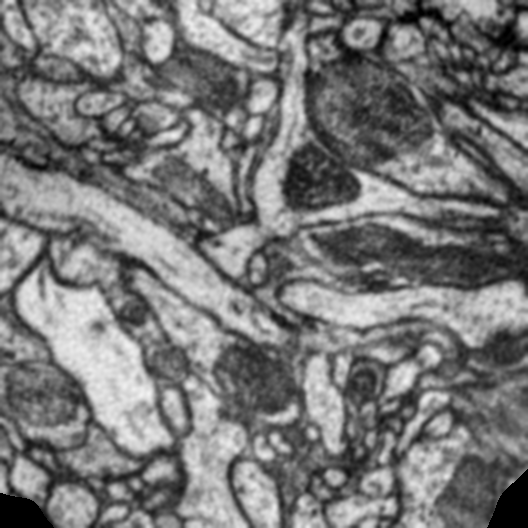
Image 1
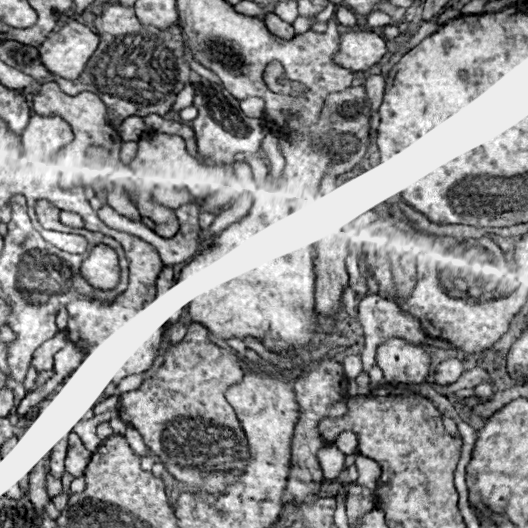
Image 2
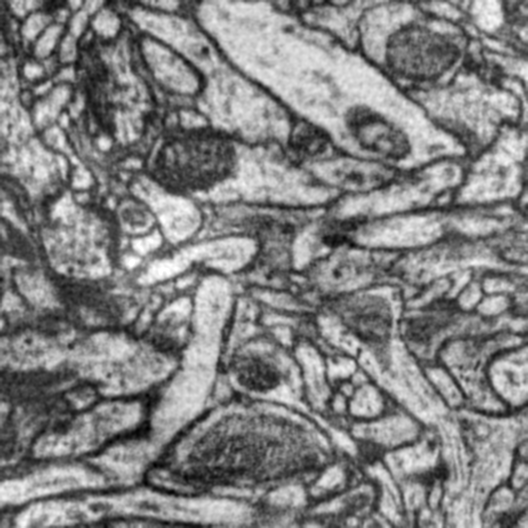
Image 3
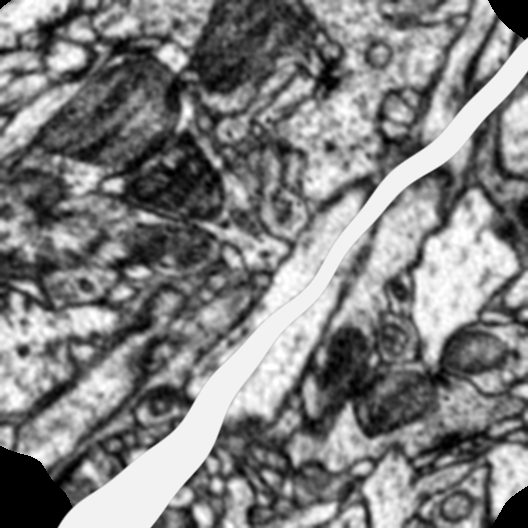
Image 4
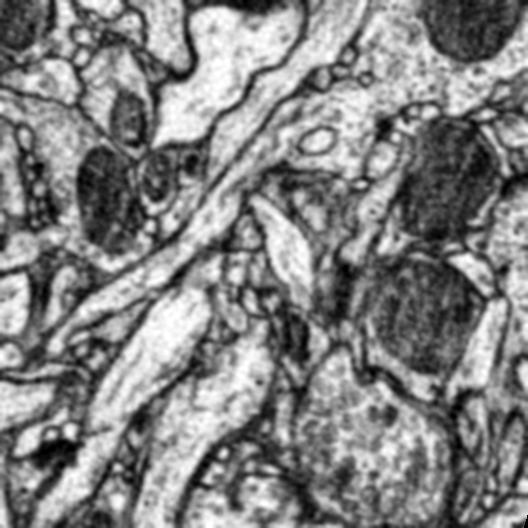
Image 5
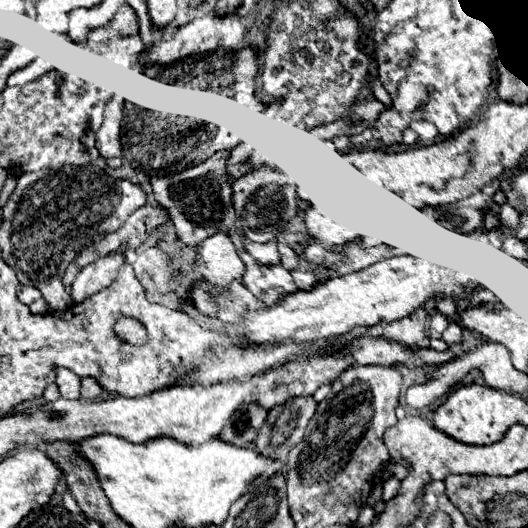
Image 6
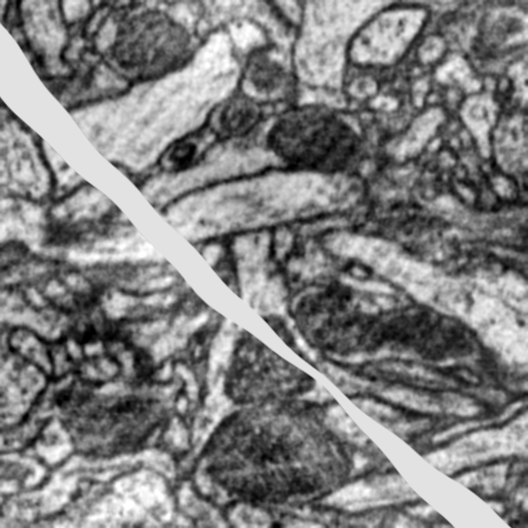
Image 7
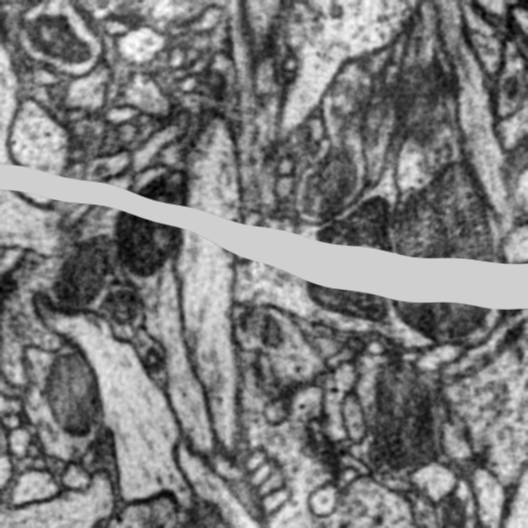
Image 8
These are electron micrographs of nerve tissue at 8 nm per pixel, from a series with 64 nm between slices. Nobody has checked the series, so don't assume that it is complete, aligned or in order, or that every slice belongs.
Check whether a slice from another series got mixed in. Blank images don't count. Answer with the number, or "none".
2

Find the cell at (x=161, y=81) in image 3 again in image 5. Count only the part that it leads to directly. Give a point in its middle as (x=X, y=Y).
(x=2, y=310)

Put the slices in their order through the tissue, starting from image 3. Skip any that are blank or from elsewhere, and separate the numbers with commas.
3, 1, 7, 8, 4, 6, 5

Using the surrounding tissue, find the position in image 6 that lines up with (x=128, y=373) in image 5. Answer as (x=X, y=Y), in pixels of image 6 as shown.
(x=432, y=285)

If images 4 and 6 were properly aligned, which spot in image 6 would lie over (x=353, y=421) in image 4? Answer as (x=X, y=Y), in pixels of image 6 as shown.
(x=370, y=384)

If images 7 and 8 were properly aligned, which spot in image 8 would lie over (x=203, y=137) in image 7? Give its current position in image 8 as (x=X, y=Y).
(x=142, y=342)

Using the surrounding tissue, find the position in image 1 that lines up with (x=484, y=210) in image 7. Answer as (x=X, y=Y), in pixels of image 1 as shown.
(x=431, y=392)

